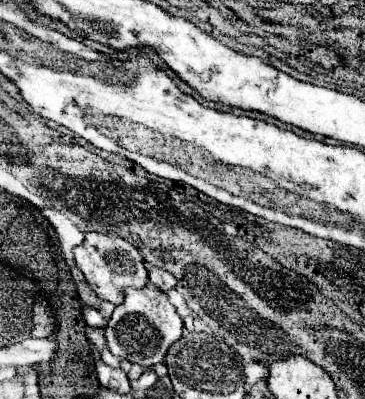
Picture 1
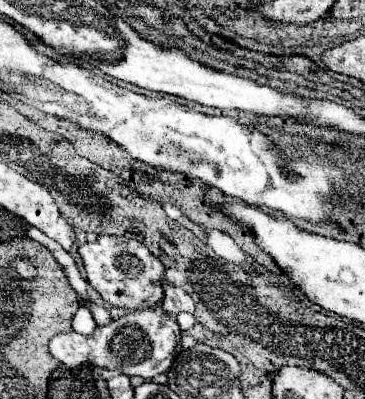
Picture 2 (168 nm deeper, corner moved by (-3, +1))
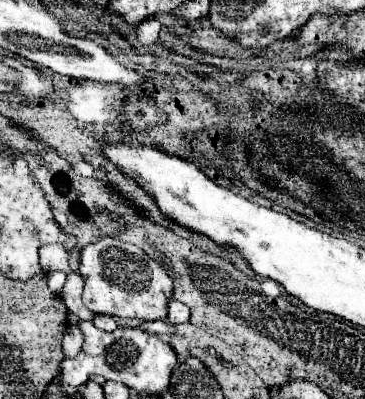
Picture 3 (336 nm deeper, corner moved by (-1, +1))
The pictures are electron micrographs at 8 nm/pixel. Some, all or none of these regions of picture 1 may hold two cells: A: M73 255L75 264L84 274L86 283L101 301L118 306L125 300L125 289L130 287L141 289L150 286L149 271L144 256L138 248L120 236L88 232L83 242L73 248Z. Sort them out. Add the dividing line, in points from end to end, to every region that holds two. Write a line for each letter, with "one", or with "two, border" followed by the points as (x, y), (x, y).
A: one

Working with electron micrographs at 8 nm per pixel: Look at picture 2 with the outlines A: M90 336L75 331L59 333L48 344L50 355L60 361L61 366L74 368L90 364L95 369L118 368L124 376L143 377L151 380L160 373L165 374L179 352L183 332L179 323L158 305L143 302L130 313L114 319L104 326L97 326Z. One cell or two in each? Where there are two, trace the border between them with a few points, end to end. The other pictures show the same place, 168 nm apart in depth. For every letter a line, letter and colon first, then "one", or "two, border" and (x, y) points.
A: one

